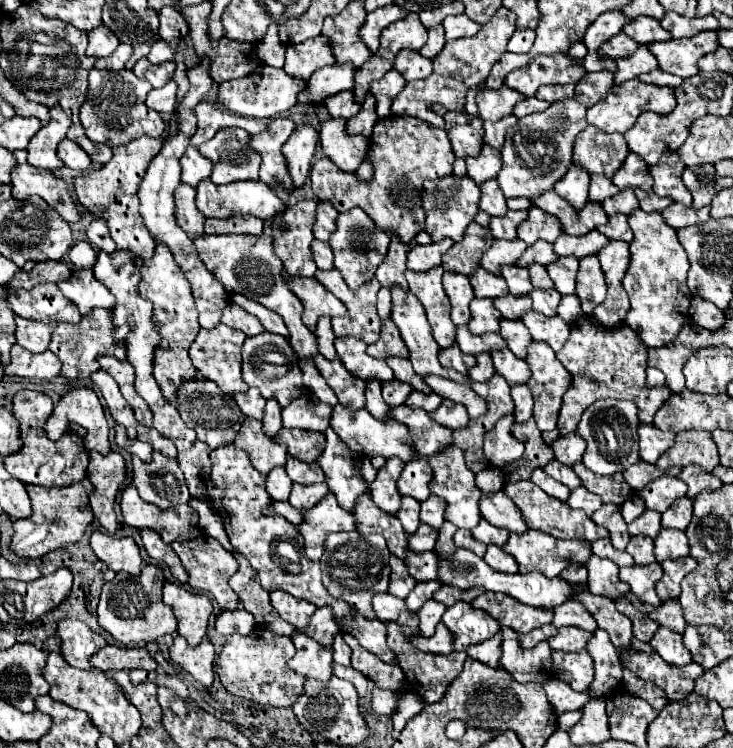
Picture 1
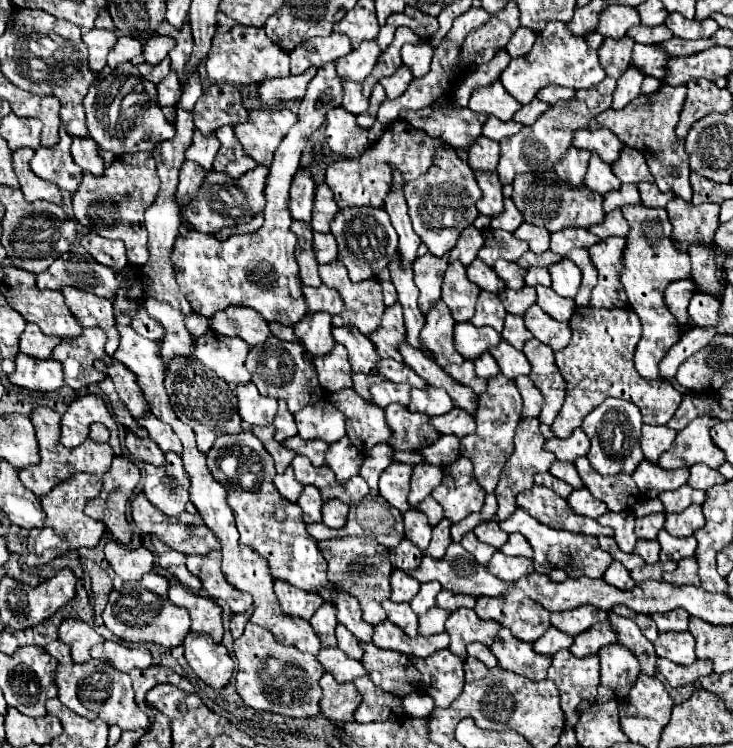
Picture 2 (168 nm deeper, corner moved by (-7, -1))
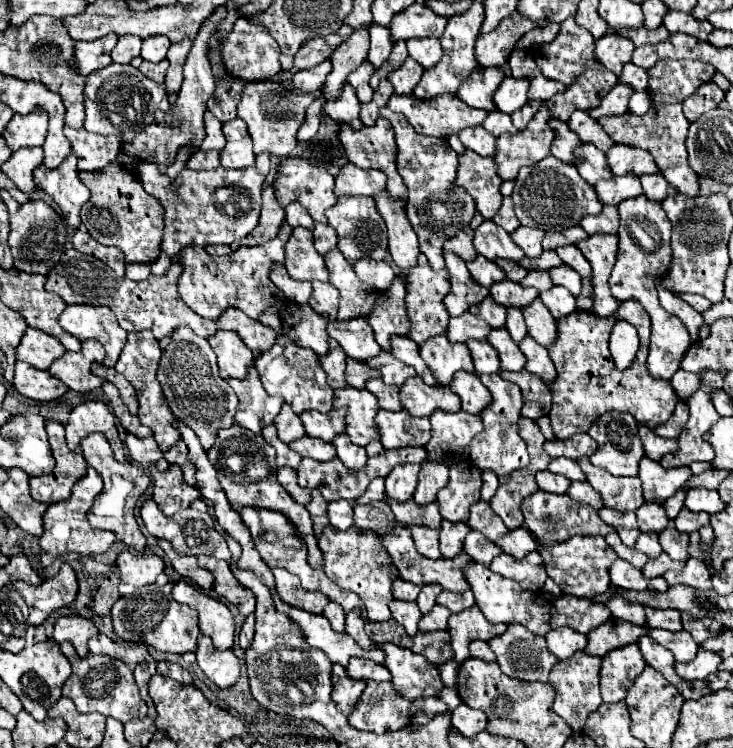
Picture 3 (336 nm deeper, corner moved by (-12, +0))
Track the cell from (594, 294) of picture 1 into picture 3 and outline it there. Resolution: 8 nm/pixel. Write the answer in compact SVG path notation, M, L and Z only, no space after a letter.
M560 246L560 248L556 248L556 254L562 258L564 264L568 264L576 272L580 272L582 278L592 278L590 262L586 262L586 258L582 256L582 252L576 246Z

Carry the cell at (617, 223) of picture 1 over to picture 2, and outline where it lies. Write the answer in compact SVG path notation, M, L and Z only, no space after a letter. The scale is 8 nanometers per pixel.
M611 211L611 213L605 215L603 223L599 223L599 225L595 225L595 227L589 227L589 231L591 231L593 235L597 235L599 239L607 239L607 237L611 237L611 235L615 235L615 237L625 237L627 231L629 231L629 225L627 225L627 221L623 219L621 211Z

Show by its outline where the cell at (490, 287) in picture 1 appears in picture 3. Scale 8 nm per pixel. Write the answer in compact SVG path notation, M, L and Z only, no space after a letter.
M476 256L476 260L468 264L468 270L470 270L472 278L480 286L486 286L486 288L490 288L492 284L496 284L496 282L500 282L500 280L506 278L504 270L496 262L492 262L492 260L484 258L484 256Z

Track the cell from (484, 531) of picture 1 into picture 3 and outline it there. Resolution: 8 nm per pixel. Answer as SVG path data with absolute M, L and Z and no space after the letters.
M476 502L476 506L472 506L470 510L470 518L468 518L468 526L472 530L478 530L484 538L496 542L500 536L508 534L508 528L504 526L504 522L500 522L500 516L492 510L492 506L488 502Z

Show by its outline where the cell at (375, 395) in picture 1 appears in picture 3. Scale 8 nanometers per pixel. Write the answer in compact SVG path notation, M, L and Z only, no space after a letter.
M348 358L346 362L346 382L354 388L364 388L364 384L372 378L380 378L380 374L376 374L376 370L368 368L364 362L356 362L352 358Z

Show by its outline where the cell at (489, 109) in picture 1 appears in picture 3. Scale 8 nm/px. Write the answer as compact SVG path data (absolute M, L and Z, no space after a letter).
M478 68L468 76L468 82L460 86L456 96L464 100L472 108L482 108L482 110L496 110L494 104L494 92L500 86L504 74L500 68Z

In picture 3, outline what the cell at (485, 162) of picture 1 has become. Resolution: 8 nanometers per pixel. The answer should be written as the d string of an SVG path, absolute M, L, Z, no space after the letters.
M482 126L462 130L458 138L466 148L474 150L478 156L490 156L490 158L496 156L496 138Z

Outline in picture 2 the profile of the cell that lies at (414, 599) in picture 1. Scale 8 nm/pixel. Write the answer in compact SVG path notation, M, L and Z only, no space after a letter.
M431 581L431 583L423 583L419 593L415 595L415 599L411 601L411 609L417 613L417 615L423 615L425 611L429 611L431 607L435 607L435 597L437 593L441 591L441 585Z

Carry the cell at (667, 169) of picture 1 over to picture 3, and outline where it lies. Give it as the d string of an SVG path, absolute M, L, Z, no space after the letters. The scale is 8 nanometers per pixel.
M682 102L652 106L644 116L636 116L632 112L626 112L620 116L604 116L600 118L600 124L604 126L604 130L608 130L608 134L612 134L612 140L616 144L628 144L628 146L638 146L642 150L648 150L654 156L660 168L660 174L680 194L698 196L698 174L688 166L688 158L686 158L684 140L686 140L690 122L682 112Z

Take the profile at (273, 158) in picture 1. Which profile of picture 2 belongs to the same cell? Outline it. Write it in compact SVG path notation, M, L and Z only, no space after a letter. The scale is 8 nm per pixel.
M285 107L275 109L251 109L245 123L233 127L243 151L257 163L271 165L275 147L283 141L287 131L295 125L297 115Z

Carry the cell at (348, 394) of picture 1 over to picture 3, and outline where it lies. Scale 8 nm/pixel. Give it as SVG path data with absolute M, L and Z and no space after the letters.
M330 340L330 350L328 350L328 354L320 356L320 366L322 366L324 372L328 374L328 384L330 384L334 390L346 386L346 378L344 378L346 352L342 350L342 346L340 346L336 340Z

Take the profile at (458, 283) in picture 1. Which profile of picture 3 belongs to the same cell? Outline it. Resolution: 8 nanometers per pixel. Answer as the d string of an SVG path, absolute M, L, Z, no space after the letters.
M444 252L446 266L450 270L450 292L444 298L446 310L450 316L460 316L470 310L472 304L482 302L488 296L488 288L476 284L466 268L466 262L452 252Z

